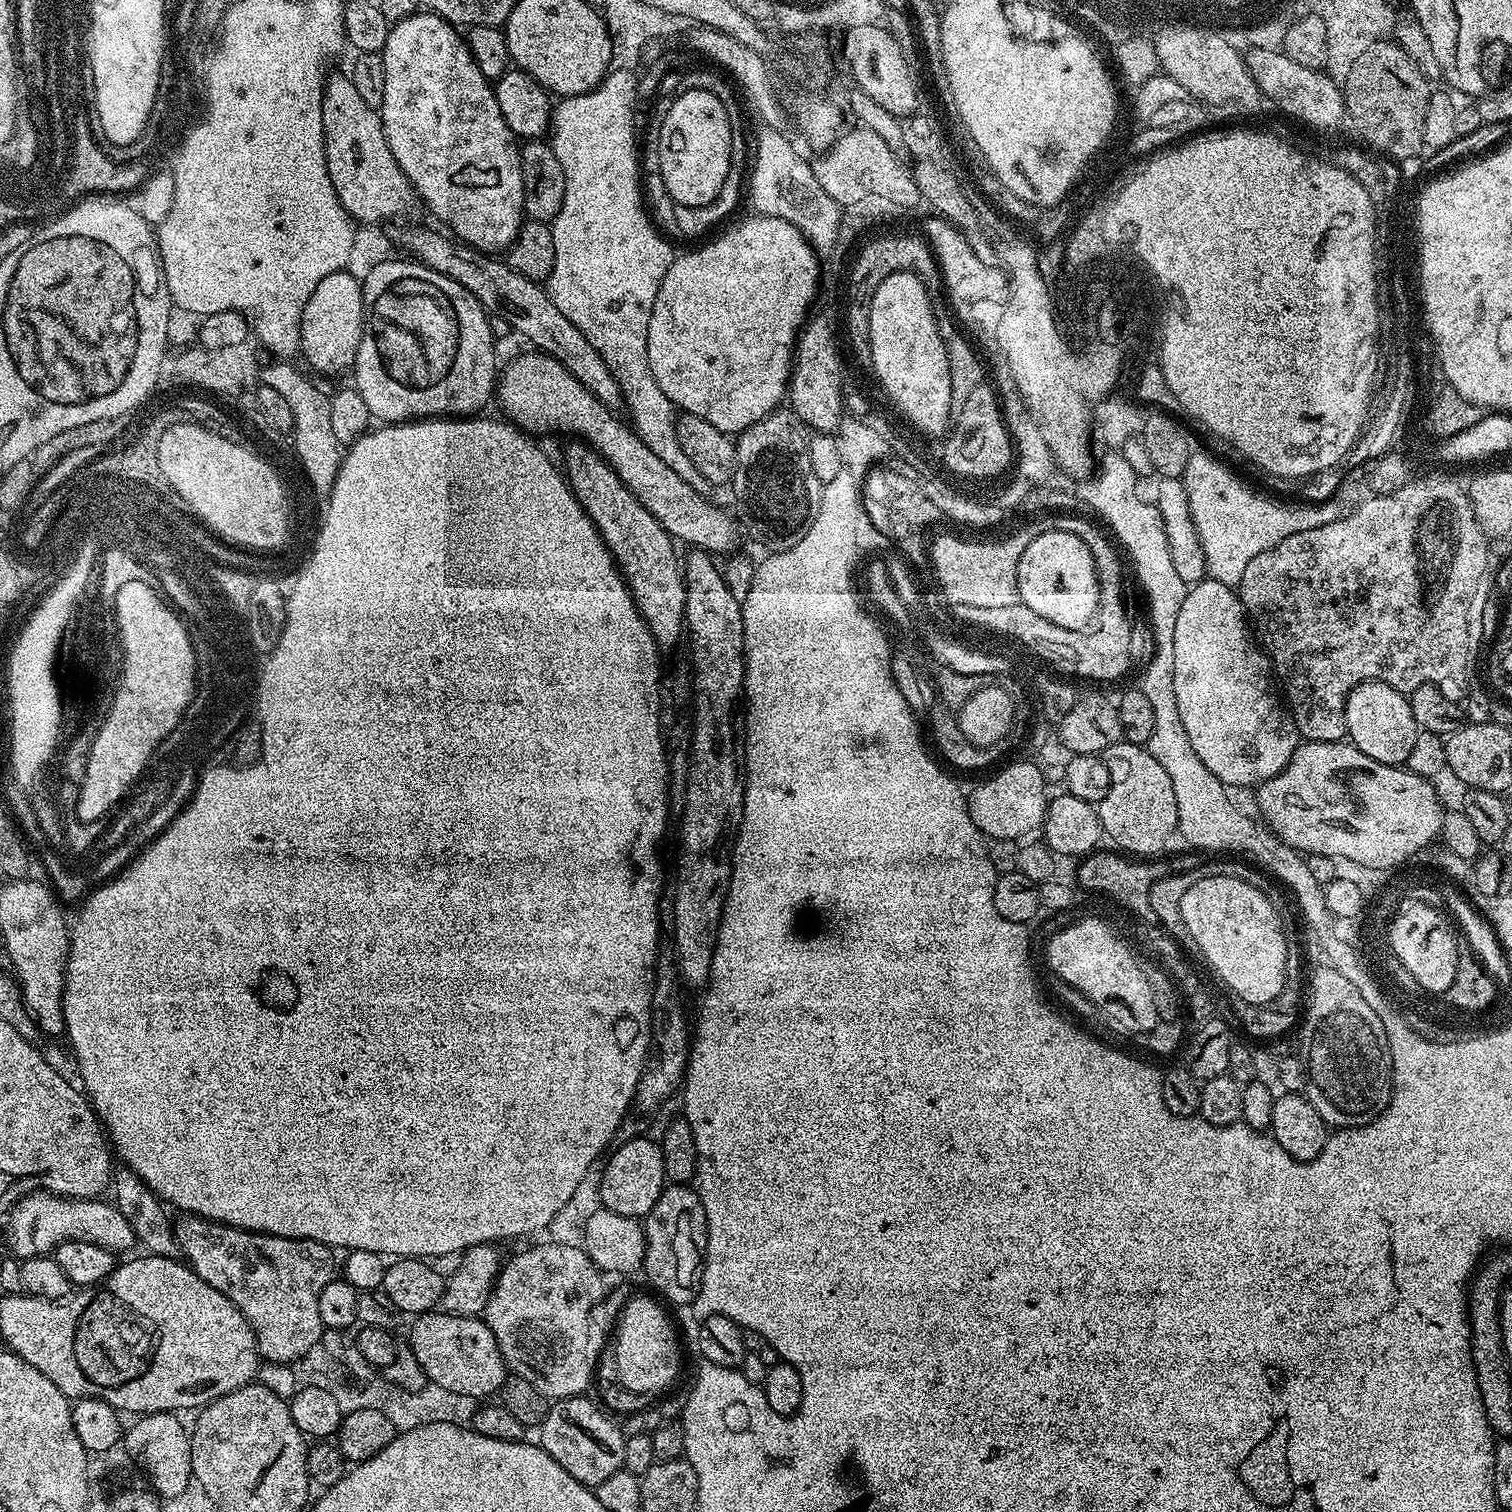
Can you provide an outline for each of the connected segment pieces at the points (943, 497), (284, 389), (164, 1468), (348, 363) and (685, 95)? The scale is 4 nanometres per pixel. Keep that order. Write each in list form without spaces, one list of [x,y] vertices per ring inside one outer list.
[[[876,468],[868,476],[866,474],[861,485],[861,496],[863,508],[875,529],[884,536],[885,541],[892,541],[901,555],[912,552],[914,560],[922,558],[918,552],[920,528],[932,520],[950,516],[950,490],[942,482],[908,480],[903,471],[892,468]]]
[[[292,364],[267,365],[264,372],[264,384],[269,389],[282,394],[290,406],[290,414],[294,414],[294,426],[290,436],[296,439],[294,451],[300,465],[304,467],[307,480],[321,490],[331,492],[336,486],[336,475],[340,469],[342,459],[342,446],[335,440],[333,427],[330,426],[331,399],[329,393],[324,393],[307,371],[299,372]]]
[[[149,1412],[141,1415],[137,1424],[127,1425],[126,1431],[122,1436],[122,1448],[128,1451],[128,1456],[133,1465],[147,1472],[154,1473],[155,1489],[158,1492],[164,1491],[165,1498],[176,1498],[178,1494],[193,1483],[192,1479],[192,1437],[189,1429],[184,1428],[184,1424],[180,1421],[181,1417],[174,1412]]]
[[[351,271],[331,272],[318,286],[314,286],[314,294],[310,294],[310,302],[306,302],[300,327],[300,352],[307,367],[316,372],[344,372],[356,363],[358,346],[364,333],[364,285],[361,277],[351,276]]]
[[[684,88],[681,93],[673,99],[661,126],[662,182],[676,205],[706,206],[718,198],[722,182],[728,177],[734,125],[715,91]]]

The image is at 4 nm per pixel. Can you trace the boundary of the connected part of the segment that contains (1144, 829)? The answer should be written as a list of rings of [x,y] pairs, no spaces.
[[[1119,742],[1111,745],[1102,753],[1106,762],[1106,770],[1110,770],[1110,790],[1106,790],[1106,798],[1098,806],[1100,827],[1103,835],[1113,840],[1115,847],[1121,853],[1136,856],[1152,856],[1160,852],[1168,844],[1171,836],[1177,835],[1178,801],[1174,798],[1174,786],[1170,782],[1170,774],[1150,754],[1142,744]]]

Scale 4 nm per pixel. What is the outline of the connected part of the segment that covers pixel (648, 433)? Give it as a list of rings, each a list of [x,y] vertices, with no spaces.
[[[601,82],[581,96],[563,97],[553,107],[550,125],[550,143],[558,162],[562,162],[562,174],[566,174],[566,198],[562,198],[562,210],[551,221],[554,234],[554,270],[546,281],[549,298],[578,326],[610,366],[622,393],[622,404],[632,415],[631,427],[637,434],[682,478],[682,482],[696,484],[698,475],[693,462],[686,456],[676,433],[678,409],[662,394],[662,386],[654,382],[654,374],[648,361],[648,323],[662,278],[673,262],[674,251],[667,239],[649,219],[642,207],[642,171],[638,163],[638,146],[632,143],[635,136],[630,126],[630,102],[612,100],[612,82]]]

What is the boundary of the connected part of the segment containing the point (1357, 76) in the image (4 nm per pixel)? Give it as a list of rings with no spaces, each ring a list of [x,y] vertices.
[[[1373,39],[1362,54],[1351,57],[1348,73],[1342,79],[1344,111],[1369,149],[1396,162],[1425,151],[1422,125],[1426,106],[1433,94],[1430,82],[1418,70],[1414,58],[1391,39]]]

